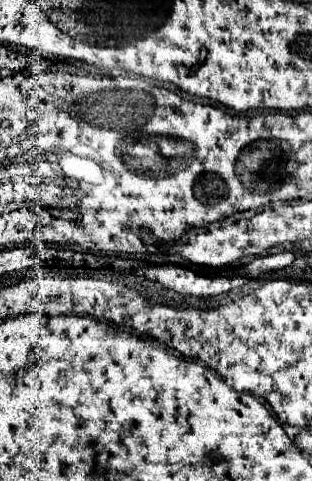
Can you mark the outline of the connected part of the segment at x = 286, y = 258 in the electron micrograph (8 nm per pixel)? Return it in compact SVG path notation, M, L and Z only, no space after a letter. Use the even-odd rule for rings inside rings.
M290 252L268 256L266 258L266 270L274 272L274 270L280 270L280 268L286 268L286 266L292 264L292 260L294 260L294 254L290 254Z

